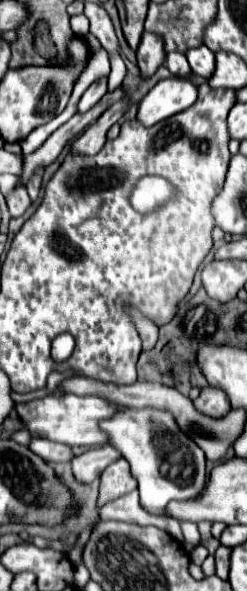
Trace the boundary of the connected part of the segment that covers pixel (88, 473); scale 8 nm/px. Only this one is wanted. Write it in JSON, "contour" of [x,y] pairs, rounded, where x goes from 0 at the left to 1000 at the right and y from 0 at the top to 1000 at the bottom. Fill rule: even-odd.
{"contour":[[[417,753],[401,760],[360,760],[344,766],[328,766],[320,773],[296,773],[296,804],[328,814],[328,817],[368,817],[377,810],[393,810],[417,794],[449,783],[490,777],[490,766],[449,756],[449,753]]]}

